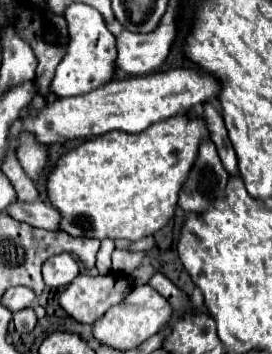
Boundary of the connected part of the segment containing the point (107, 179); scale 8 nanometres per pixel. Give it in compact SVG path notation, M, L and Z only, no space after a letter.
M176 115L164 119L162 123L150 125L142 133L124 133L124 131L110 131L102 137L94 137L84 141L82 145L68 149L60 161L56 163L54 171L48 175L48 199L62 215L62 231L78 237L96 237L96 239L130 239L138 241L146 235L160 231L176 211L178 191L182 183L186 183L186 175L190 175L190 167L194 167L194 159L198 159L198 147L204 139L210 139L206 119L190 117L190 115Z

